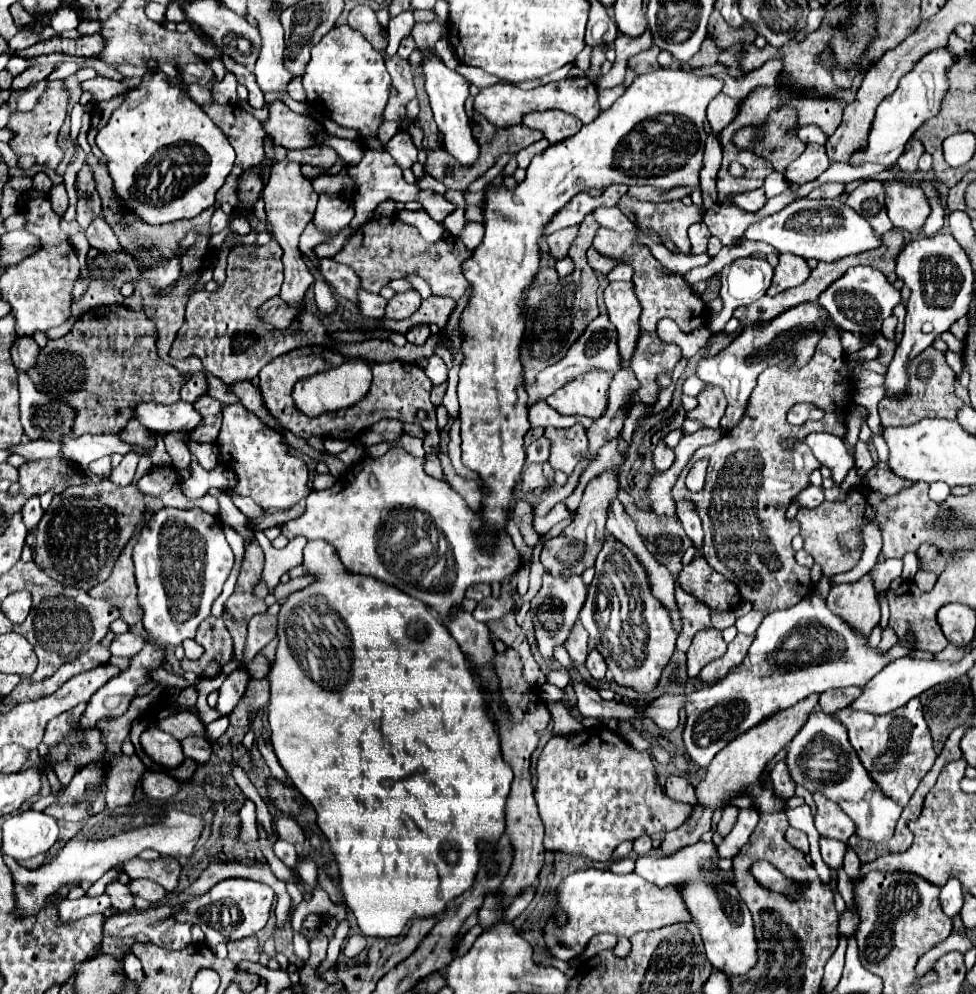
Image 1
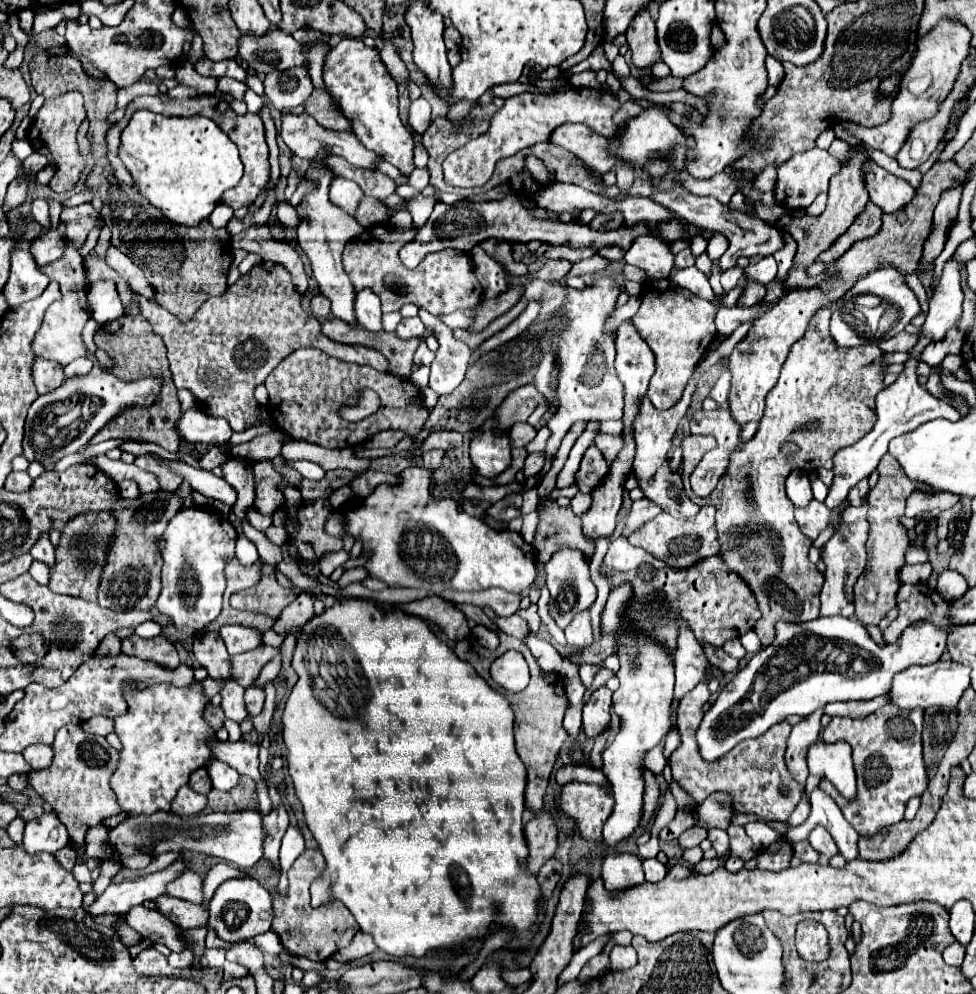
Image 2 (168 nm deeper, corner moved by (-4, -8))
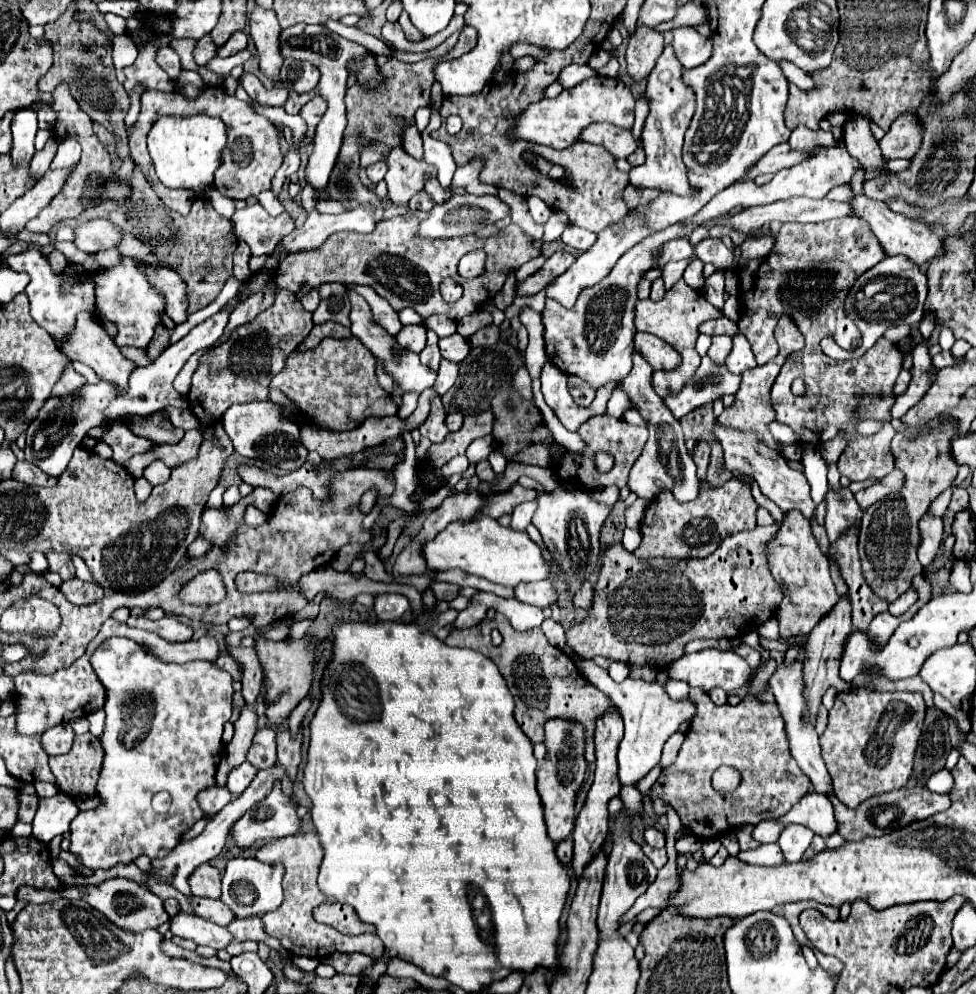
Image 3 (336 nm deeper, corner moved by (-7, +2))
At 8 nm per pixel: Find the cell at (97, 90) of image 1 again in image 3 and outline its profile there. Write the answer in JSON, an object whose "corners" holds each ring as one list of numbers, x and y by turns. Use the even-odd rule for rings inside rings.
{"corners":[[237,31,235,35,231,35,231,39,217,51,219,57,229,57,235,55,237,51,243,51,247,47,247,33,245,31]]}

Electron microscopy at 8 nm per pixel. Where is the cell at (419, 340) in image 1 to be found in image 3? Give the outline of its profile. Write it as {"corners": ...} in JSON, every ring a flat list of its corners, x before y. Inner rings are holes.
{"corners":[[427,331,427,345,425,345,425,349,419,353,421,363,427,365,431,371,437,371,437,369,439,369,439,363,441,363,441,353,439,353,437,341,439,341,437,333,435,333,435,331]]}

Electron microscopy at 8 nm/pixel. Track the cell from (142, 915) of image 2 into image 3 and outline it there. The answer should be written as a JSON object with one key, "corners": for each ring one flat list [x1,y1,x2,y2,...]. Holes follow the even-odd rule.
{"corners":[[187,913,171,917,171,931,177,937,193,939,197,945,209,945,217,951,225,949,233,941,233,935,227,931,227,927,219,927,207,919]]}

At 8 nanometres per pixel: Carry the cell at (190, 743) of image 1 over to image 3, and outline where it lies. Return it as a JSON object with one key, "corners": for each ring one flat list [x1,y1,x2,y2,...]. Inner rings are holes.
{"corners":[[245,761,243,765,235,767,235,771,231,771,229,779,227,779,227,789,233,793,233,795,241,795,253,781,253,777,257,775,257,769]]}

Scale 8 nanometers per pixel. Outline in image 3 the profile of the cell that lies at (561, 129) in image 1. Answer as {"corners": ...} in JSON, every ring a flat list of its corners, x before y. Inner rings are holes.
{"corners":[[593,123,587,127,587,131,583,131,583,141,607,147,607,151,611,151,617,159,629,157,639,147,631,129,623,129,611,123]]}

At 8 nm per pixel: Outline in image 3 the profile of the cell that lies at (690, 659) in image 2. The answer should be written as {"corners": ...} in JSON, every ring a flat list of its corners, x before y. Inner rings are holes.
{"corners":[[703,649,695,655,685,655,679,661,675,661,669,667,669,677,677,679,677,681,685,681,689,687,699,687,705,693,709,693,711,689,723,689,727,693,733,693,737,689,743,689,749,685,751,681,751,673,753,669,733,651,719,651,719,649]]}

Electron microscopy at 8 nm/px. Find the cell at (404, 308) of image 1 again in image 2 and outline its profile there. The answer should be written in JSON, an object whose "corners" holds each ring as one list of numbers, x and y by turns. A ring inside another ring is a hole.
{"corners":[[416,315,416,317,402,317,402,321,398,323,398,329,396,329,396,335,400,339,410,339,410,337,420,337,424,333,424,323,422,319]]}

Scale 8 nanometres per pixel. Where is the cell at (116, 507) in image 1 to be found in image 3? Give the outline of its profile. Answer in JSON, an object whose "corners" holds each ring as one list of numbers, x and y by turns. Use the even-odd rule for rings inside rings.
{"corners":[[81,579,65,581,61,585,61,591,67,597,67,601,71,601,73,605,87,605,87,603,97,603,103,599,103,587,85,583]]}

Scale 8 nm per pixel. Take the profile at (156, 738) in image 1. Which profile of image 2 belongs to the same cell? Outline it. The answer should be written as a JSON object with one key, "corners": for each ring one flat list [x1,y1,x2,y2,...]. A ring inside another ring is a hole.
{"corners":[[194,683,194,687,154,685,142,691,128,689,126,701,130,707,128,713,114,719,122,751,110,785,116,791,122,811,128,815,170,811,176,789,186,785,188,775,202,767,210,757,206,739,214,735,214,729,202,719,208,699,202,695,202,685]]}

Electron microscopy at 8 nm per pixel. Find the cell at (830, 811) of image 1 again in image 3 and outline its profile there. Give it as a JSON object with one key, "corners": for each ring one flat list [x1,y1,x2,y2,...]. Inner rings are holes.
{"corners":[[863,687,835,697,827,729,821,735,821,755,833,779,835,797,843,805,855,809,863,799,901,789,909,781,925,709,921,693,907,691,879,693]]}

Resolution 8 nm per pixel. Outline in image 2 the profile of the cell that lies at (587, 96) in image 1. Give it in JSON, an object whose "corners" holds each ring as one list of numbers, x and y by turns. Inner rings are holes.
{"corners":[[570,89,564,93,522,93,508,97,504,105,496,111,496,115,490,119,490,129,482,135,464,145,462,149,450,153,444,161,444,181,454,187,466,187,466,189,478,189,482,187,494,171,494,165,502,157,510,157,518,153,520,149,526,149,528,145,534,145,538,141,548,141,552,129,564,123,584,123,594,133,612,137,616,133,616,125,612,123,614,111,620,107,620,103,604,89]]}

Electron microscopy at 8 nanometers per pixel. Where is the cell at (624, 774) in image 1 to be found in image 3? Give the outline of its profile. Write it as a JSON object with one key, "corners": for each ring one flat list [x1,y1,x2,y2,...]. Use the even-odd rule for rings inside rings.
{"corners":[[719,767,719,771,715,771,713,787,717,791,733,791,737,783,739,783,739,773,733,767]]}

